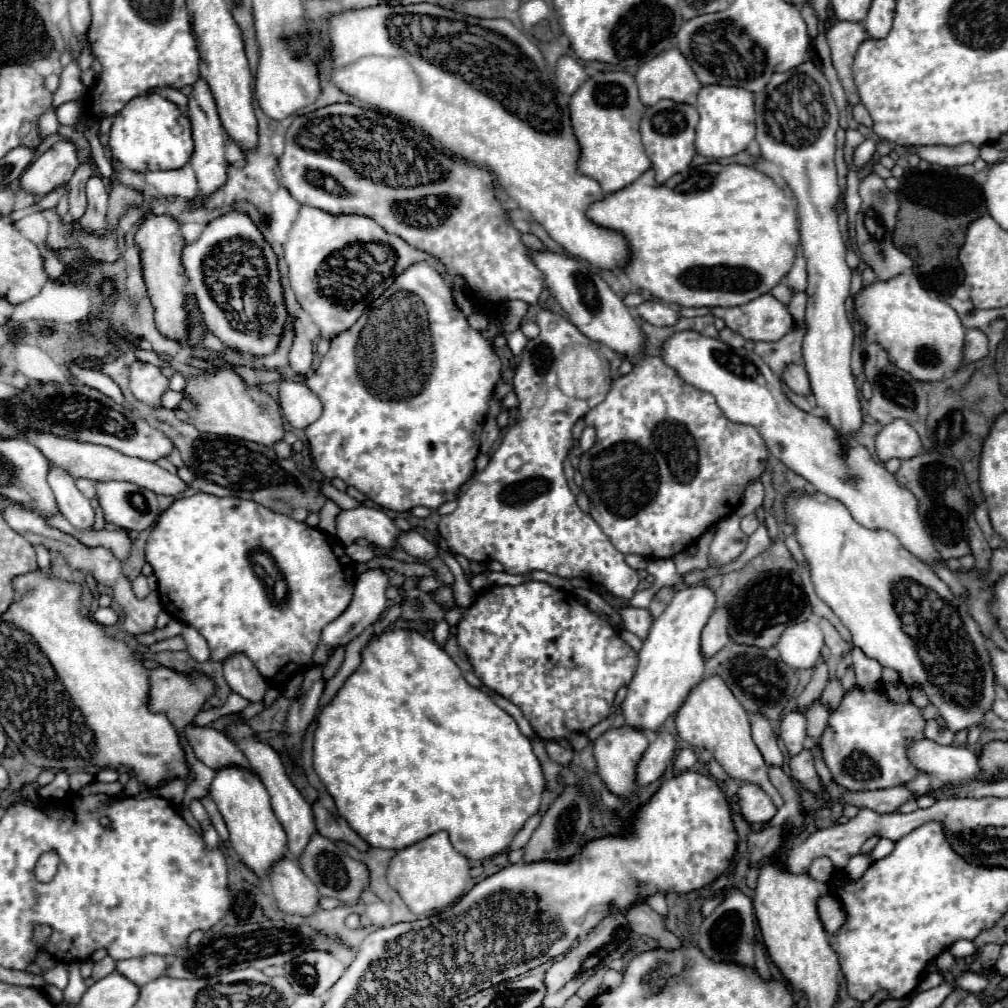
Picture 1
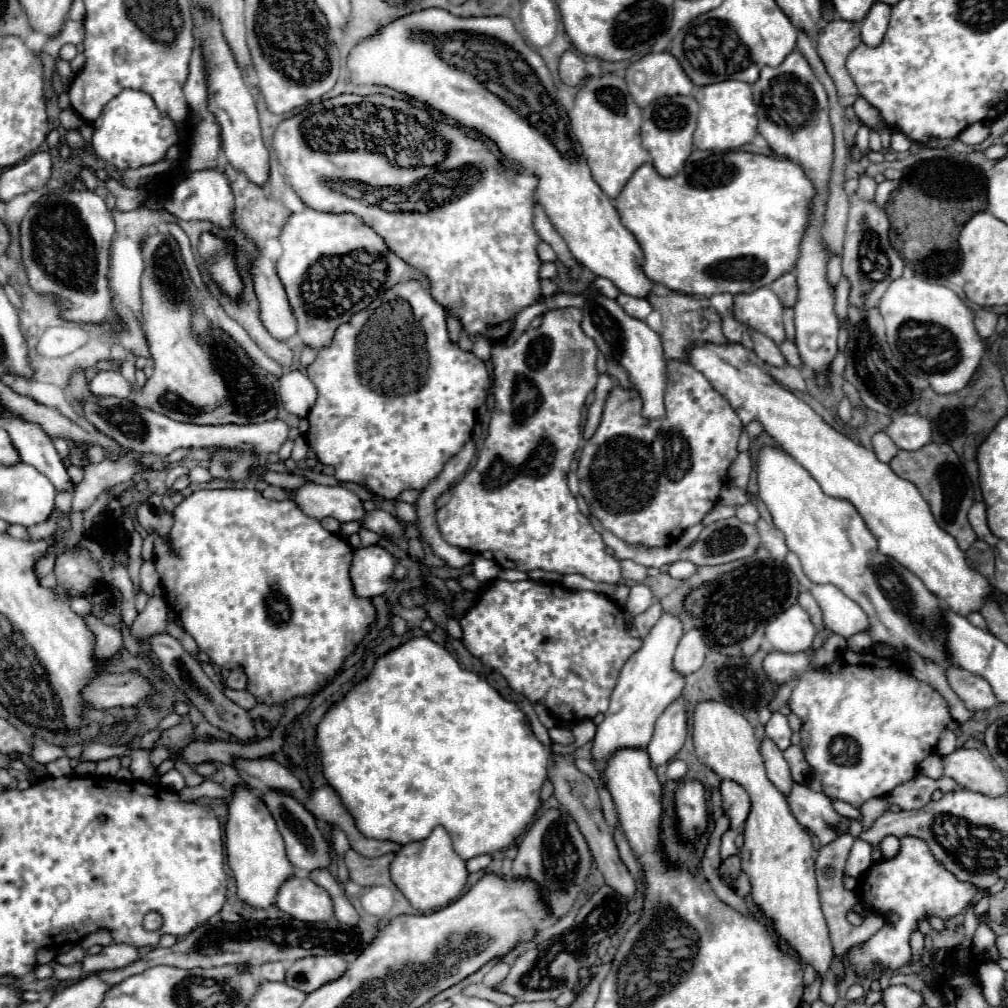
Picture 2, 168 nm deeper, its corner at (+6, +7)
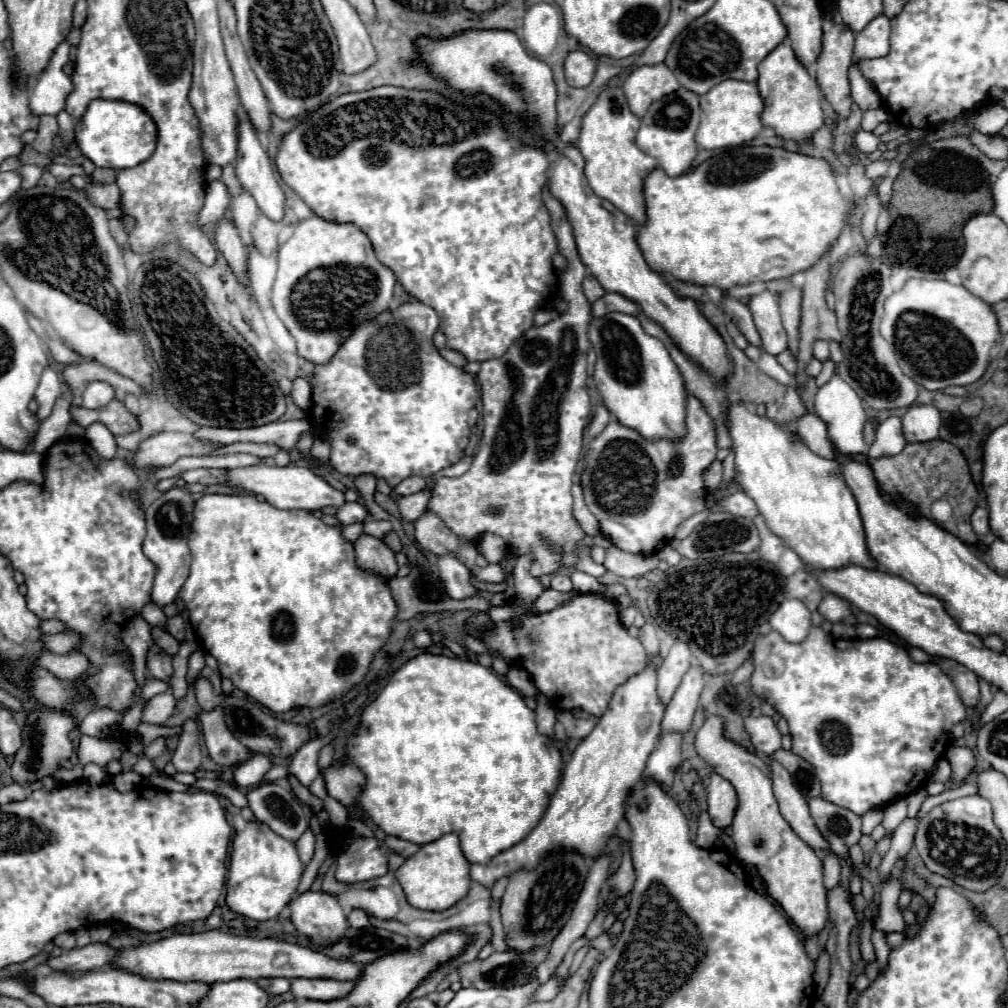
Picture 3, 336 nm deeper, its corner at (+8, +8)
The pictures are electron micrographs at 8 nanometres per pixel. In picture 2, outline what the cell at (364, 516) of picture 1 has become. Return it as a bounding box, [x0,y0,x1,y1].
[291,481,365,523]

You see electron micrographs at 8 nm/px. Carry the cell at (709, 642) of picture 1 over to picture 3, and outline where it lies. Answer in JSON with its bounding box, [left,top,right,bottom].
[657,642,693,706]

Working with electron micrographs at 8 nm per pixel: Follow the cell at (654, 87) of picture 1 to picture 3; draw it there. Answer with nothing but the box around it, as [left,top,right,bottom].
[623,64,679,118]

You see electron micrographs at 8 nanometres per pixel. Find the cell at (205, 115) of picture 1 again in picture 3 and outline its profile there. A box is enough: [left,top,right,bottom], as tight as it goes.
[215,218,249,282]

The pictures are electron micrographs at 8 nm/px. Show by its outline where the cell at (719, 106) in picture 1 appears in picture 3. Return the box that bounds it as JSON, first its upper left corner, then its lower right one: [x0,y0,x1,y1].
[697,80,763,150]

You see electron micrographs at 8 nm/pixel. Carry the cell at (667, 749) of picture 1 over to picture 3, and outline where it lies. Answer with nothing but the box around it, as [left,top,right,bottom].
[661,668,705,732]

